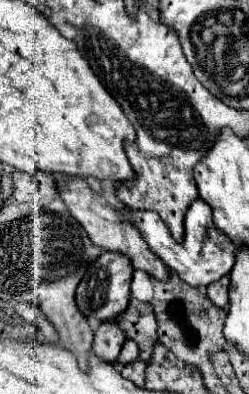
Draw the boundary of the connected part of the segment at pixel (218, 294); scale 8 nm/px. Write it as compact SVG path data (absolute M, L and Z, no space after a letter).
M224 276L224 278L220 278L220 282L214 282L212 286L208 286L208 298L220 308L224 308L228 304L228 276Z

